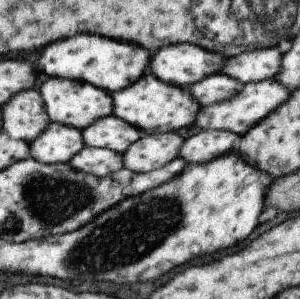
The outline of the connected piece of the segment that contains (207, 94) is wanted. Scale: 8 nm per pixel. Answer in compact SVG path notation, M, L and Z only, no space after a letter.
M212 73L206 79L190 85L188 91L192 99L195 99L201 106L209 106L218 101L232 99L238 91L242 91L242 87L244 87L243 83L230 79L228 75Z

